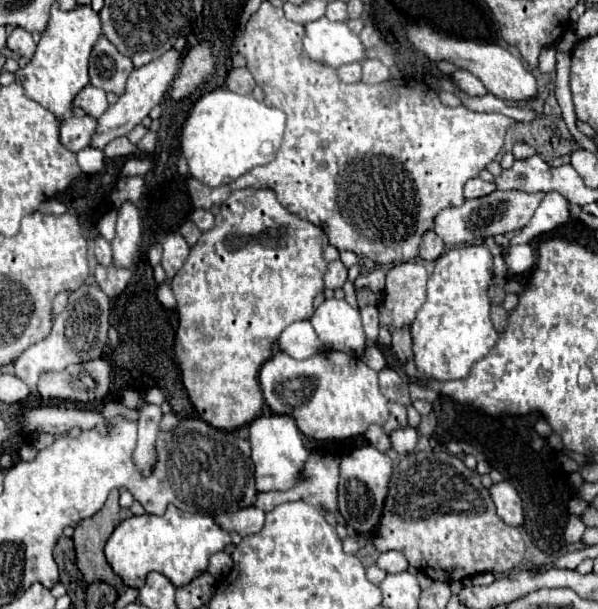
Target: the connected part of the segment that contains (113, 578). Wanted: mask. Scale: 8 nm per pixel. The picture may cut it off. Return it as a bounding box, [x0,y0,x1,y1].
[73,489,125,593]

